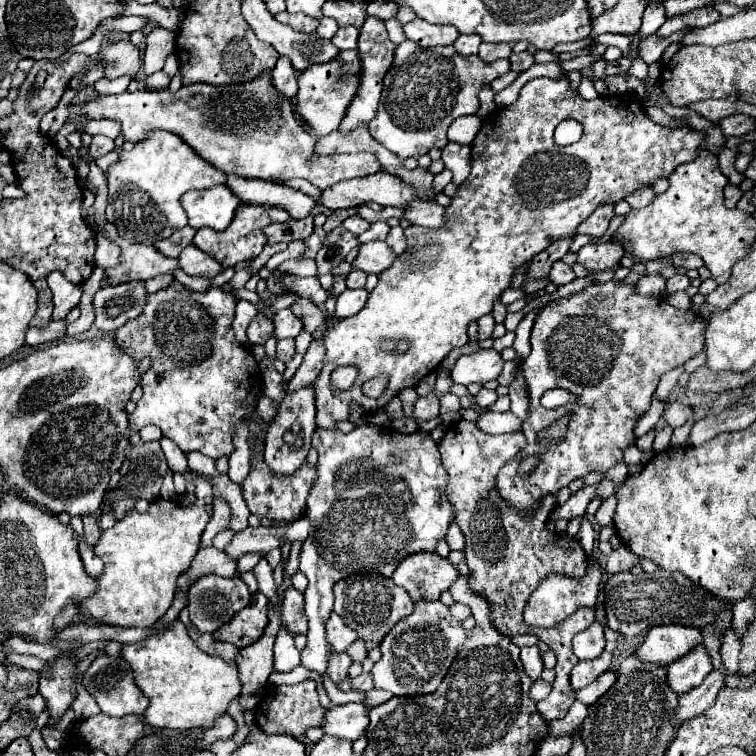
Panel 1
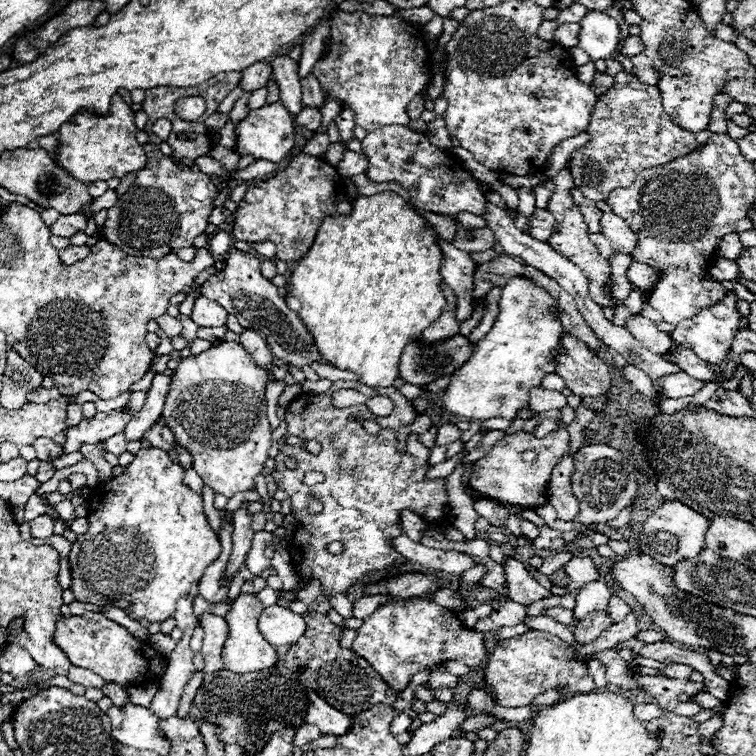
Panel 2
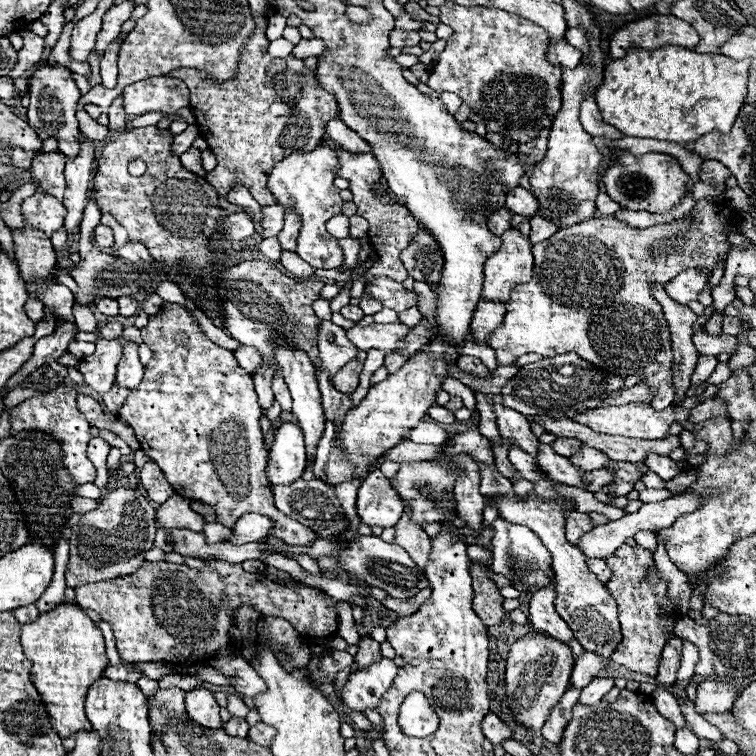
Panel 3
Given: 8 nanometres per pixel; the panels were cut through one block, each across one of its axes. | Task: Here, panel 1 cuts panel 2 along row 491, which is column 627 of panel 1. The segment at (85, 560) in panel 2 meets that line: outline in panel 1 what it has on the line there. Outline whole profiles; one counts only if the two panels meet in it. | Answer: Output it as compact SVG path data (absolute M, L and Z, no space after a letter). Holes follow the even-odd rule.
M534 78L526 82L518 100L512 106L488 116L480 134L472 142L472 172L460 184L458 194L446 208L446 226L440 230L408 226L404 230L408 240L406 252L378 276L378 284L370 292L366 306L354 318L340 320L324 334L324 368L312 384L316 426L334 430L338 422L350 420L352 404L362 406L362 410L370 414L384 408L394 396L400 394L400 390L416 386L438 368L452 348L460 348L468 342L468 324L492 312L494 302L508 288L518 266L532 260L560 236L574 236L576 228L596 210L596 206L606 202L614 204L640 186L652 184L654 178L670 176L676 166L694 160L702 140L704 136L692 128L672 130L650 122L644 114L640 98L634 92L632 96L616 94L616 98L598 96L596 100L584 100L570 90L568 78ZM564 118L574 118L584 128L582 138L572 146L556 146L552 140L554 128ZM386 340L406 340L406 354L388 354L382 350L382 342ZM348 364L360 366L360 378L348 392L334 390L330 386L330 374L338 366ZM376 376L386 376L388 386L382 398L366 398L362 394L362 384Z

